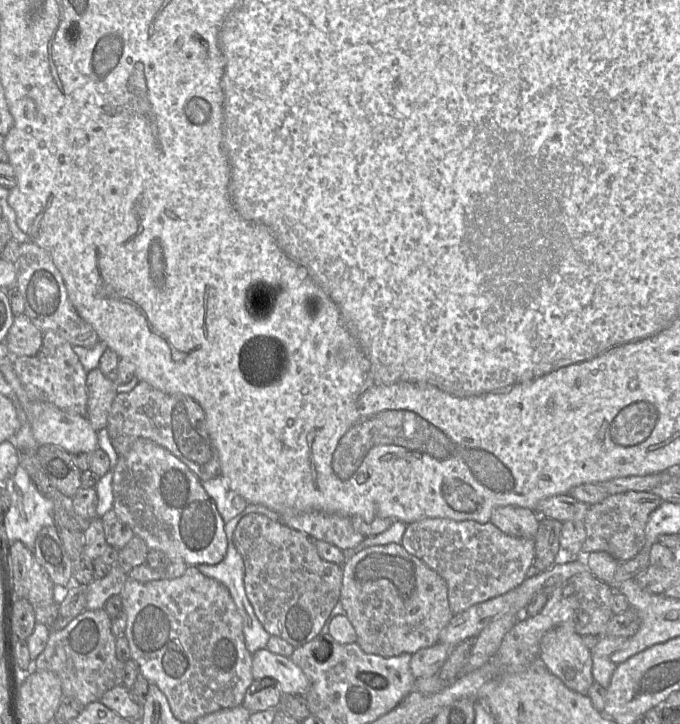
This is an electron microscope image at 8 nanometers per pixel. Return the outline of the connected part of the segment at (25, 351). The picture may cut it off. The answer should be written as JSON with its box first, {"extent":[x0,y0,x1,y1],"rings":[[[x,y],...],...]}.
{"extent":[5,314,43,357],"rings":[[[25,314],[16,316],[5,338],[8,355],[12,357],[34,356],[42,346],[42,338],[43,333]]]}

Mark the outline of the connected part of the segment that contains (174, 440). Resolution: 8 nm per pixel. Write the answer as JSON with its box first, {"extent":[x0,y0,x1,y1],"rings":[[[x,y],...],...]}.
{"extent":[108,381,221,482],"rings":[[[139,381],[130,392],[117,393],[108,415],[110,442],[117,455],[125,455],[138,438],[152,440],[181,460],[201,482],[221,474],[219,454],[205,425],[205,413],[191,397],[166,394]]]}

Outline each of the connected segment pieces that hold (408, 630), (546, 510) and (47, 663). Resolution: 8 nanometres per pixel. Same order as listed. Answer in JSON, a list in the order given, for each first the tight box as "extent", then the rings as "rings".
[{"extent":[339,543,453,657],"rings":[[[400,543],[371,546],[346,560],[342,565],[339,603],[356,631],[356,643],[365,653],[382,657],[414,654],[420,649],[437,644],[441,631],[453,616],[444,579],[421,559],[408,553]]]},{"extent":[535,495,589,522],"rings":[[[554,495],[540,501],[535,512],[540,517],[552,518],[561,522],[583,521],[589,509],[586,503],[567,495]]]},{"extent":[35,609,125,707],"rings":[[[104,609],[84,610],[62,630],[50,632],[45,649],[35,660],[38,670],[47,670],[59,677],[63,696],[76,699],[83,707],[100,701],[108,690],[123,684],[125,662],[116,656],[116,637],[111,631],[111,619]]]}]

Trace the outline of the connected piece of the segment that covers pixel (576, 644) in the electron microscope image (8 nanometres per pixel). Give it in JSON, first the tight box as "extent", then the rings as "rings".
{"extent":[539,626,593,696],"rings":[[[557,626],[547,631],[540,641],[539,660],[545,668],[573,692],[586,696],[593,685],[592,656],[582,643],[582,637],[571,626]]]}

